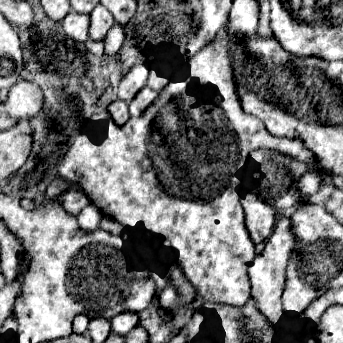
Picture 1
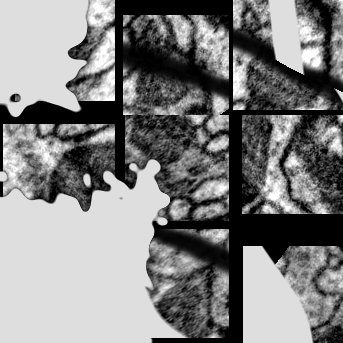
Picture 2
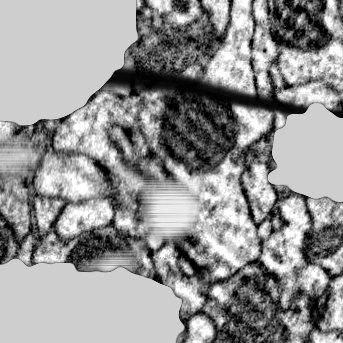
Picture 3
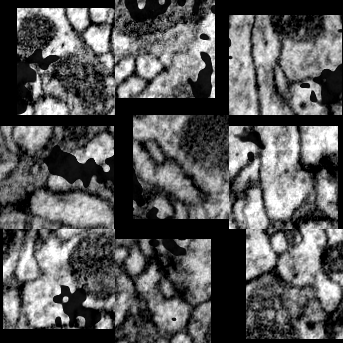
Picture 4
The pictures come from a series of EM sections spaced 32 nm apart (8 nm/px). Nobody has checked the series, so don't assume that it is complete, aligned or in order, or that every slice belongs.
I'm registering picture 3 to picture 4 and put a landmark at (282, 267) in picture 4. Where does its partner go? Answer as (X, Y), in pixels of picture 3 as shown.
(268, 254)

